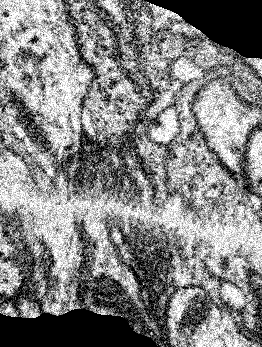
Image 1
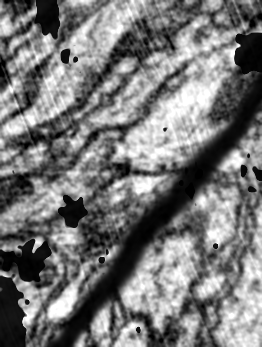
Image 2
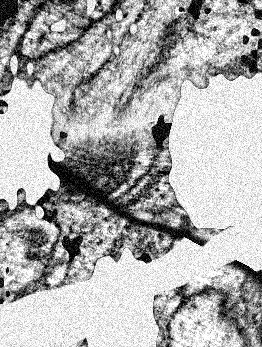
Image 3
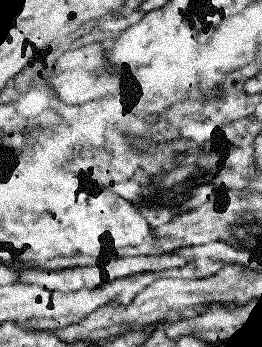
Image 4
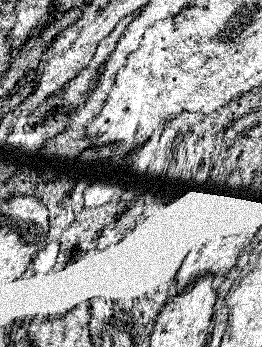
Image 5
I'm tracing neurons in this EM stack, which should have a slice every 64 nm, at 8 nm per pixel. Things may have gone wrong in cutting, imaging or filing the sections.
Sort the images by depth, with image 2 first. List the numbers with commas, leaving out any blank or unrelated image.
2, 4, 5, 1, 3

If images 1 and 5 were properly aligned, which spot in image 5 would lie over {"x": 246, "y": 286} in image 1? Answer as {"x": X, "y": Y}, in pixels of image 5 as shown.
{"x": 73, "y": 312}

